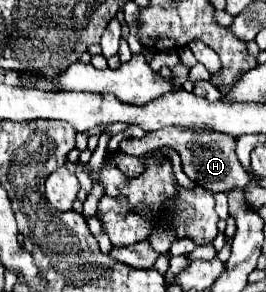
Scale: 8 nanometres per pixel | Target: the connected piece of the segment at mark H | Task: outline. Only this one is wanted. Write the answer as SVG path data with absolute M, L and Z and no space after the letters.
M164 127L158 129L154 133L144 135L142 139L126 139L120 143L120 149L128 155L140 157L144 153L152 153L156 149L162 147L170 147L174 151L178 151L178 155L182 157L182 169L184 173L196 181L200 187L212 191L212 193L228 193L236 187L244 187L250 183L248 173L244 171L244 167L240 165L240 161L236 159L236 139L230 139L224 133L212 133L212 131L190 131L190 129L178 129L178 127Z

